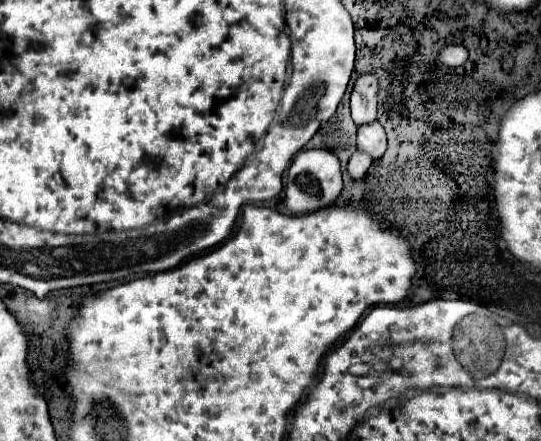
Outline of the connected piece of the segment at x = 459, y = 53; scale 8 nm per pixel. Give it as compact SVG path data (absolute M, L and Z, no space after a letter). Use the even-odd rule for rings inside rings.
M447 45L437 55L437 59L447 67L459 67L467 61L467 57L469 57L469 53L463 45Z

